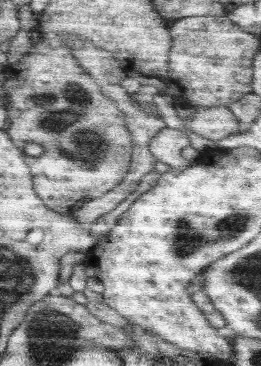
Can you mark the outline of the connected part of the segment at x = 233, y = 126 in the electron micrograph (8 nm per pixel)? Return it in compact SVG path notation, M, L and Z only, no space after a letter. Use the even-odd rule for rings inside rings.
M226 105L208 107L202 112L197 111L188 118L180 119L188 130L216 142L230 134L240 133L240 123Z

